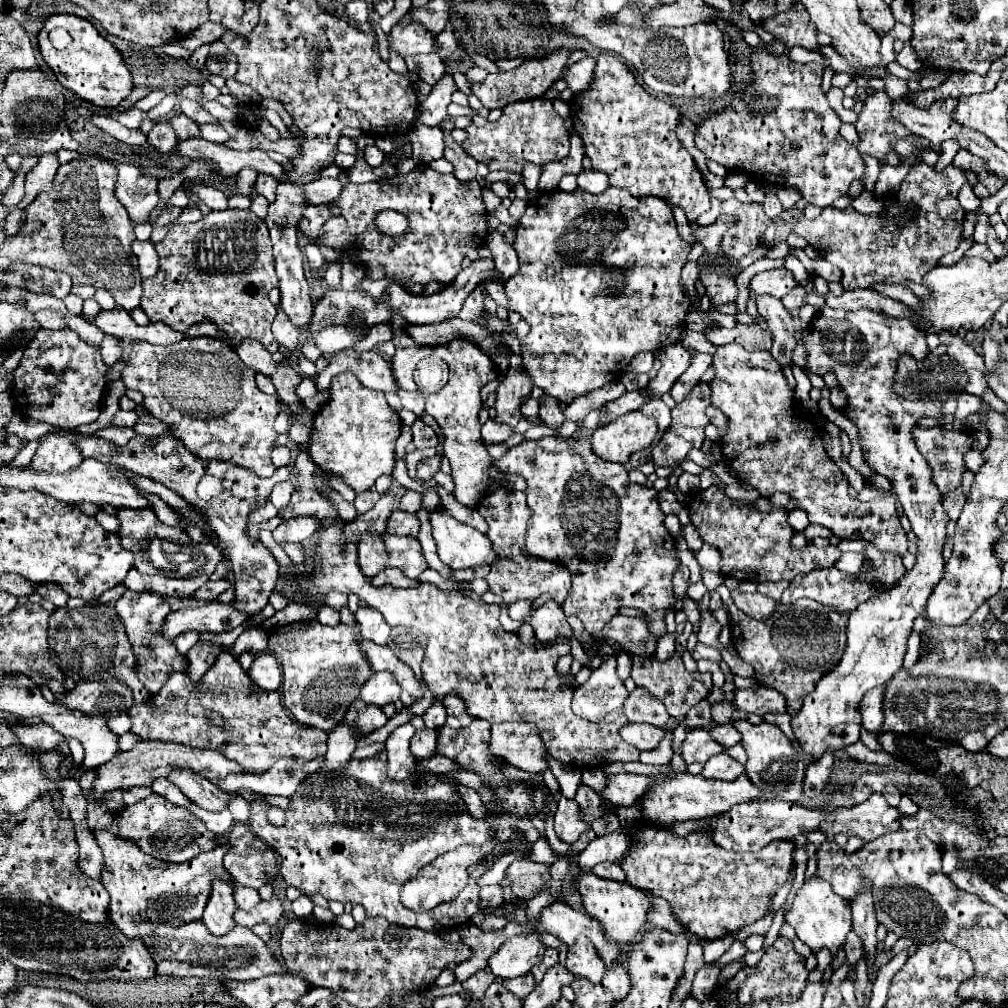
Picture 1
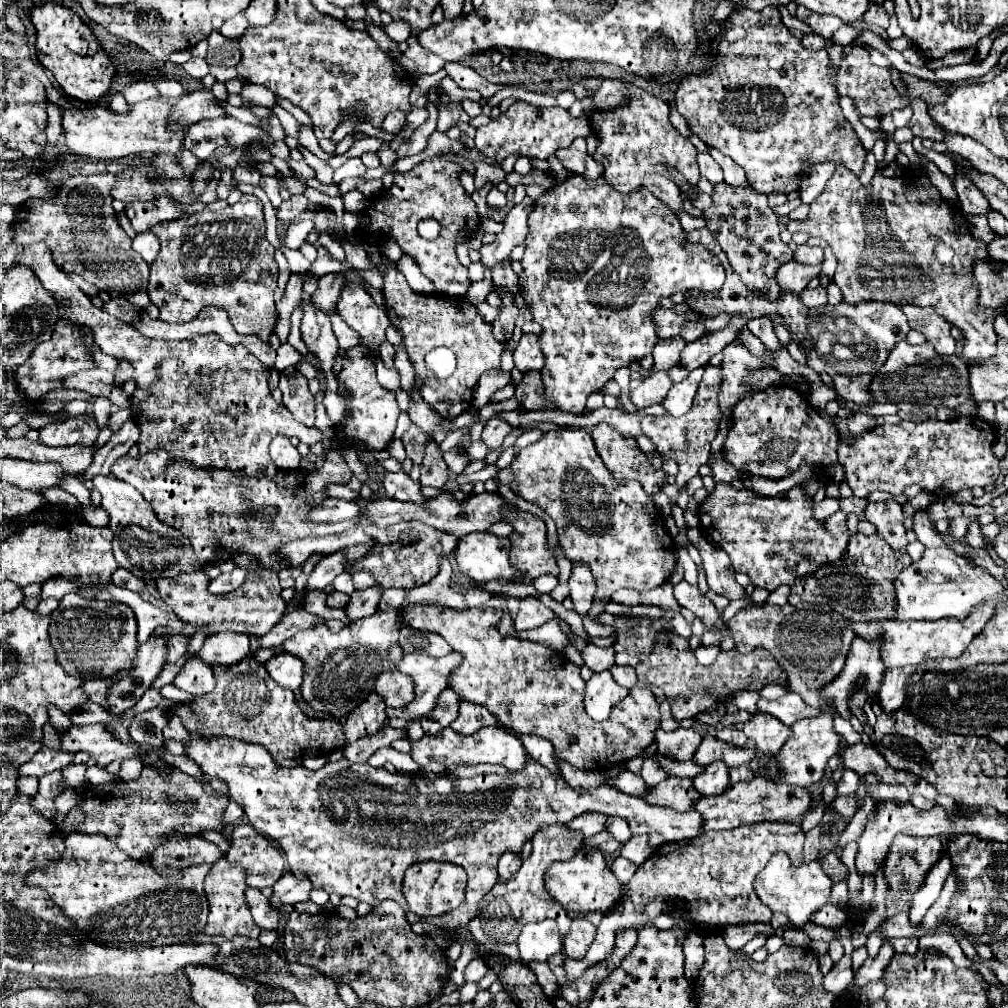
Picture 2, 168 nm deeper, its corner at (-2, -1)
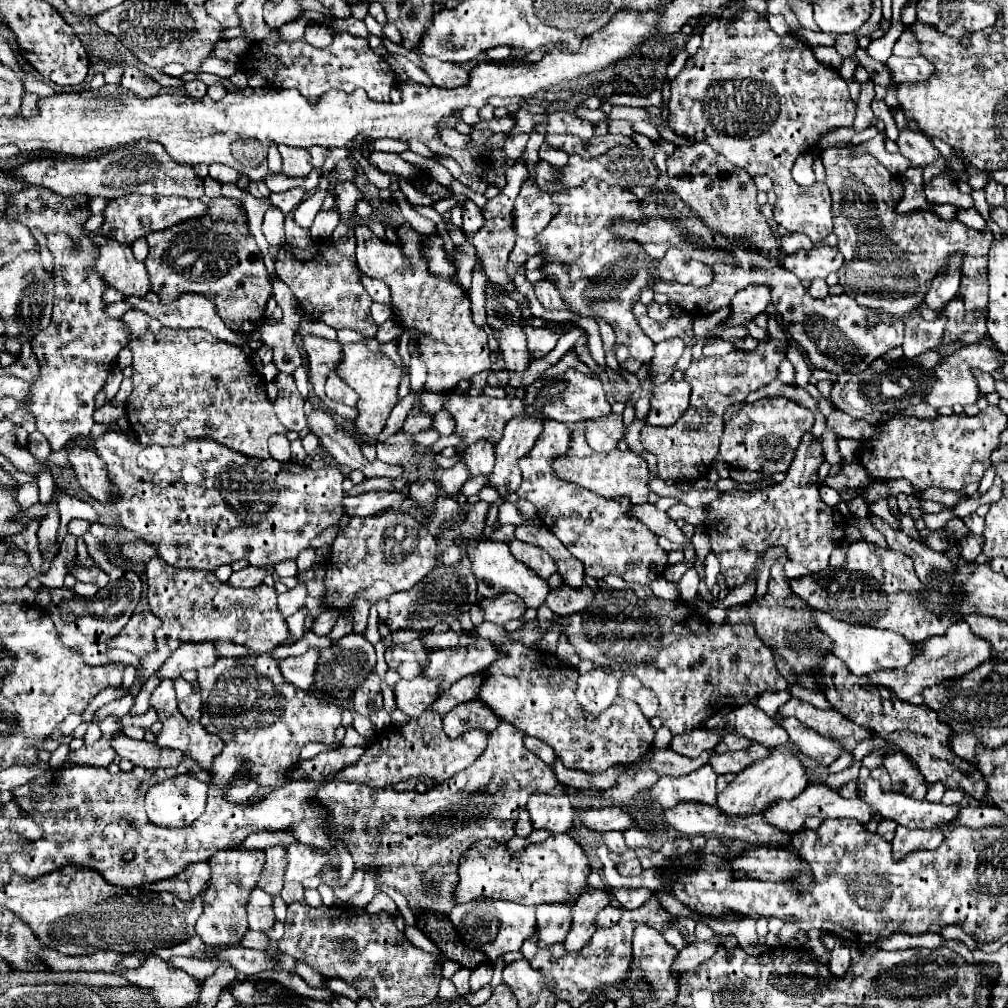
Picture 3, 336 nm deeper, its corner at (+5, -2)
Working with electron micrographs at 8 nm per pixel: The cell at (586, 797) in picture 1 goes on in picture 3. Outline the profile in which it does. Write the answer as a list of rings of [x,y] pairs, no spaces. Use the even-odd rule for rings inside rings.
[[[526,737],[526,739],[524,739],[524,745],[528,745],[528,749],[530,749],[532,753],[536,753],[544,763],[548,763],[550,767],[554,767],[554,761],[556,761],[558,757],[556,757],[556,753],[552,751],[552,747],[548,747],[544,741]]]

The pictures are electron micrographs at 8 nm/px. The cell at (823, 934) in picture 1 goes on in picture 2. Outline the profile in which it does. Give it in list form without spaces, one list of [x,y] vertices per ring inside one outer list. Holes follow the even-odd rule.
[[[777,852],[775,856],[771,856],[771,860],[763,868],[763,872],[759,872],[757,878],[755,878],[755,884],[753,884],[755,892],[761,898],[761,902],[765,906],[769,906],[773,912],[783,912],[783,914],[789,916],[791,924],[803,926],[805,922],[809,922],[809,916],[813,912],[817,912],[827,902],[833,882],[823,872],[823,868],[817,860],[803,864],[799,868],[793,868],[789,860],[779,862],[779,858],[789,858],[789,856],[785,852]]]

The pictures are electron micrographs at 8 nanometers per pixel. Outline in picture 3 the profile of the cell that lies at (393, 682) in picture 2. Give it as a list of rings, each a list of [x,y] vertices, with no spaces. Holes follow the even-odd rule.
[[[414,677],[410,681],[400,679],[392,687],[392,691],[398,709],[408,717],[420,717],[428,709],[428,705],[440,695],[438,683],[426,677]]]

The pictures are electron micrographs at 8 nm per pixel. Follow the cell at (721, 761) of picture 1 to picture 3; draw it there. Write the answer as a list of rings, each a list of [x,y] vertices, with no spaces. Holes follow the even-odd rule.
[[[704,765],[684,777],[660,777],[650,789],[650,801],[662,809],[674,807],[680,801],[716,803],[716,773],[710,765]]]

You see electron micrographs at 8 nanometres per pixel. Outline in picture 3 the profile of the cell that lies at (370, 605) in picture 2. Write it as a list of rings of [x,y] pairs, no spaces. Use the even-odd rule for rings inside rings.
[[[326,609],[326,611],[322,611],[320,617],[314,621],[314,627],[312,627],[312,629],[314,629],[318,635],[328,635],[328,631],[334,627],[336,619],[338,619],[338,611]]]

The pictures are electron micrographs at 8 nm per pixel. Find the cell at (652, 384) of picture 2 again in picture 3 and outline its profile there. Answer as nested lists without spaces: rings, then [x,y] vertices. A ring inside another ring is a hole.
[[[670,339],[670,341],[662,341],[654,347],[654,357],[650,359],[652,365],[652,389],[656,389],[656,385],[662,385],[664,381],[672,379],[674,373],[674,365],[678,363],[682,349],[684,349],[684,341],[682,339]]]

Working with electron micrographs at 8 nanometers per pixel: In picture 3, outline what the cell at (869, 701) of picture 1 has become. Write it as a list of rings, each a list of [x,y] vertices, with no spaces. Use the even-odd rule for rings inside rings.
[[[958,619],[956,623],[948,627],[944,635],[936,635],[936,637],[922,641],[920,657],[914,659],[912,665],[908,665],[902,671],[890,671],[888,675],[878,675],[876,683],[884,685],[886,689],[892,689],[892,693],[896,693],[896,697],[900,697],[902,701],[908,701],[910,697],[922,693],[926,687],[940,685],[944,681],[950,681],[954,677],[960,677],[976,669],[980,663],[990,659],[990,651],[992,651],[992,643],[976,635],[964,619]]]

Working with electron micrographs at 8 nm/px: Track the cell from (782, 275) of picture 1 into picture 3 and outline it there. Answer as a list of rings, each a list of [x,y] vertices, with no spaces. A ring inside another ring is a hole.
[[[812,247],[810,251],[798,251],[782,259],[782,267],[794,273],[800,281],[826,279],[830,273],[842,267],[842,253],[836,247]]]

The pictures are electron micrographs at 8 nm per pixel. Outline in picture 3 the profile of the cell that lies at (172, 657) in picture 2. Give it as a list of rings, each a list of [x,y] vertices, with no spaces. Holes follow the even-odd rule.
[[[136,613],[130,617],[122,633],[112,639],[110,645],[132,651],[136,657],[142,657],[144,653],[152,653],[152,649],[156,649],[156,629],[160,629],[160,619],[154,613]]]

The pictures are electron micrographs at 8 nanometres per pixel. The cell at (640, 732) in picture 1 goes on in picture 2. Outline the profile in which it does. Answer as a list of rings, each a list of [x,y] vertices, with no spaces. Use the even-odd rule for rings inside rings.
[[[677,728],[673,732],[657,730],[655,742],[657,752],[661,752],[663,756],[675,760],[691,760],[695,756],[695,750],[703,742],[703,734],[689,728]]]

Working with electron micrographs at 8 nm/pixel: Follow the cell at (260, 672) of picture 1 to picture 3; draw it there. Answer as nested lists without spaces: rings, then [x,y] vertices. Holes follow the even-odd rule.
[[[312,649],[304,655],[298,657],[288,657],[284,661],[278,661],[280,671],[284,675],[284,679],[288,683],[292,683],[294,687],[306,691],[312,687],[312,679],[314,679],[314,669],[316,669],[316,661],[318,661],[318,651]]]

